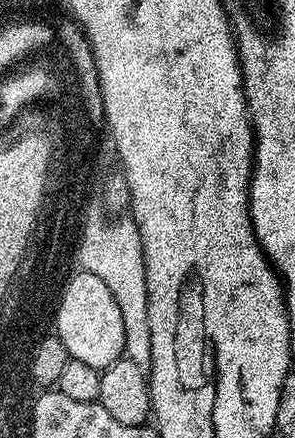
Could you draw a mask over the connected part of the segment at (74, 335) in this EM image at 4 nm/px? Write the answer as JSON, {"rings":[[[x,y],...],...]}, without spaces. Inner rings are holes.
{"rings":[[[77,271],[68,278],[64,284],[64,290],[56,303],[55,328],[57,337],[67,347],[70,358],[79,363],[87,363],[87,367],[95,367],[103,370],[116,361],[122,360],[125,351],[125,335],[123,333],[123,314],[119,311],[119,303],[115,303],[115,295],[99,279],[99,275],[91,275],[84,271]]]}

